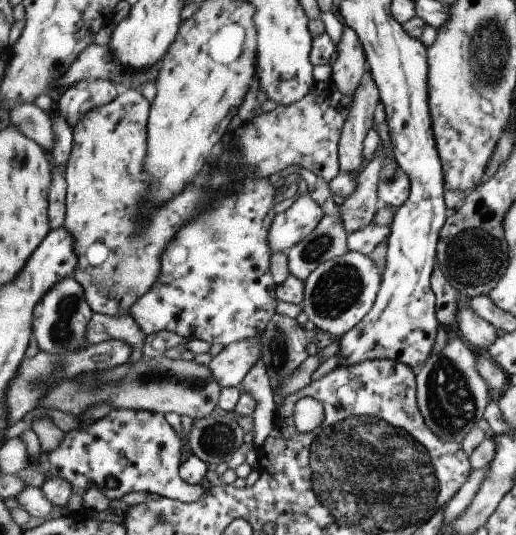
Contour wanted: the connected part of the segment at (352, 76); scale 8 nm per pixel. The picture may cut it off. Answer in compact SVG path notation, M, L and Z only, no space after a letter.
M346 26L342 42L337 47L338 58L332 65L332 81L342 90L342 94L355 95L368 70L367 56L358 33Z

